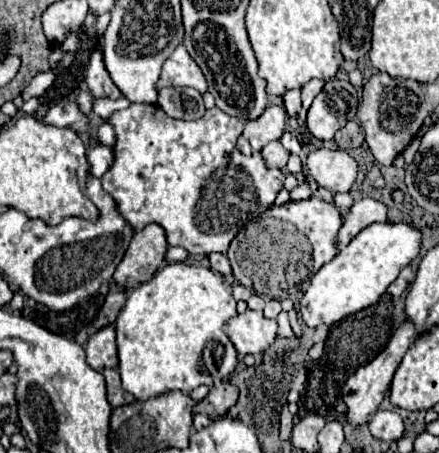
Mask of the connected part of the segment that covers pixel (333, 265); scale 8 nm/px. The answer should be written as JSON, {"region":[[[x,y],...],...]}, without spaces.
{"region":[[[385,221],[365,227],[347,247],[339,249],[339,253],[311,277],[301,297],[301,319],[309,327],[317,327],[321,323],[333,325],[351,313],[375,305],[387,287],[397,279],[399,271],[419,255],[419,247],[421,231],[409,223]]]}

